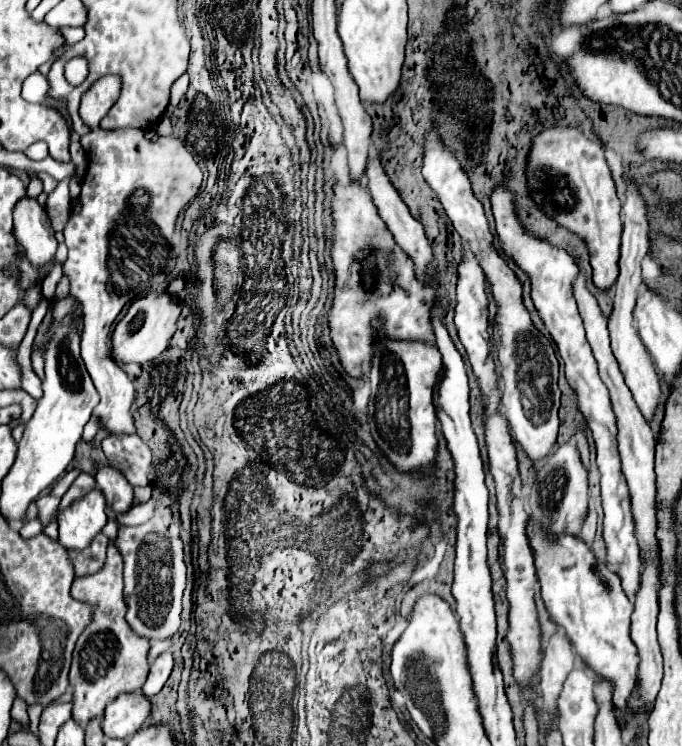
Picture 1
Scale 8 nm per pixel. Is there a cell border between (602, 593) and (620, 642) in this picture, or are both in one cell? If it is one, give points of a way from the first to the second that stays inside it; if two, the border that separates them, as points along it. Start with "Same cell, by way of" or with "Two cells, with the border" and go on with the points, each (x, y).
Same cell, by way of (605, 619)

